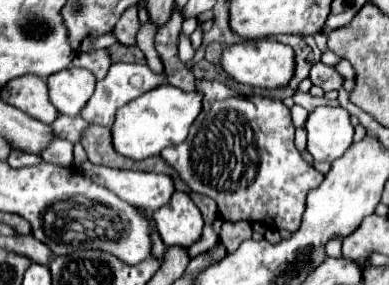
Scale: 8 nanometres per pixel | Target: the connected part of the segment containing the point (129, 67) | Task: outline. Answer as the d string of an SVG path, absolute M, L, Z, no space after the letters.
M115 62L107 76L97 82L97 88L93 92L93 96L89 98L87 106L81 110L81 116L85 122L89 124L99 124L99 126L111 126L111 122L115 120L115 112L117 108L121 108L123 104L135 100L137 96L157 88L159 84L165 82L165 74L155 74L151 72L151 68L147 64L121 64L121 62Z

